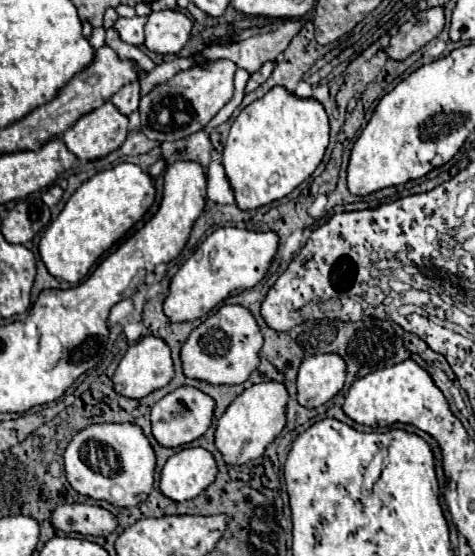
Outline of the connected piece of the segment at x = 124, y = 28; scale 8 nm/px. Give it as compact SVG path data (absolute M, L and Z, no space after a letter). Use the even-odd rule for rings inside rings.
M119 17L113 25L113 29L119 33L121 41L129 43L129 45L143 45L143 25L147 23L147 17L133 17L133 19L125 19Z

